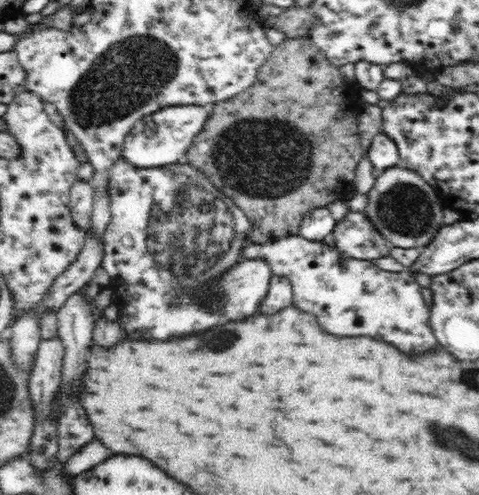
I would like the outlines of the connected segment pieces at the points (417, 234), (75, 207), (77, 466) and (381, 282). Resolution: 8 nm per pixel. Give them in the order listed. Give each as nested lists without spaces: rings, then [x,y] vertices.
[[[401,164],[382,171],[367,196],[369,204],[364,213],[390,247],[409,249],[427,246],[444,225],[444,206],[437,192],[418,172]]]
[[[76,180],[70,188],[70,214],[72,222],[84,232],[90,230],[94,204],[94,189],[90,181]]]
[[[92,438],[88,444],[76,451],[66,462],[63,462],[63,474],[65,476],[75,477],[78,474],[83,474],[98,464],[104,462],[106,458],[114,456],[110,448],[106,448],[100,440]]]
[[[288,236],[272,243],[253,244],[241,250],[242,259],[266,260],[273,274],[290,281],[293,292],[292,305],[300,311],[314,315],[319,325],[336,336],[367,336],[390,343],[406,354],[418,354],[436,348],[438,344],[430,326],[431,306],[426,304],[422,287],[408,270],[389,272],[380,269],[370,260],[342,258],[337,248],[321,241],[310,241],[302,236]]]

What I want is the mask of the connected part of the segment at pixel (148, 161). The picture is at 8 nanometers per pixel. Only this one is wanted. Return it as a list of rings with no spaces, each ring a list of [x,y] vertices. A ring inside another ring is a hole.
[[[178,105],[162,108],[161,111],[143,116],[137,120],[132,132],[122,144],[122,157],[138,168],[161,168],[183,161],[194,137],[204,128],[210,116],[207,105]]]

